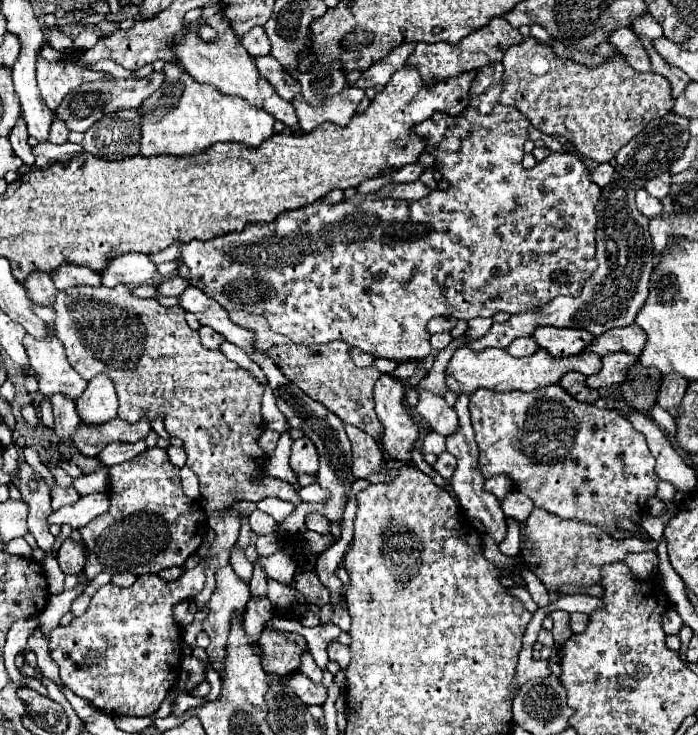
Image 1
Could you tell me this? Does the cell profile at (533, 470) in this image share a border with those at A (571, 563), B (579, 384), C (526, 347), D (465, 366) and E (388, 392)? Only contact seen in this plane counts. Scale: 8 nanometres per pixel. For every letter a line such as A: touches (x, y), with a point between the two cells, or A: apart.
A: touches (562, 517)
B: touches (572, 396)
C: apart
D: touches (511, 390)
E: apart

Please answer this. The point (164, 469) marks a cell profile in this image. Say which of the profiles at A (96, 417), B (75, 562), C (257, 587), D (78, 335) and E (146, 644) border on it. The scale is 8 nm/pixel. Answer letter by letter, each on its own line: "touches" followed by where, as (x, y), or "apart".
A: apart
B: touches (85, 562)
C: apart
D: touches (203, 507)
E: touches (147, 573)

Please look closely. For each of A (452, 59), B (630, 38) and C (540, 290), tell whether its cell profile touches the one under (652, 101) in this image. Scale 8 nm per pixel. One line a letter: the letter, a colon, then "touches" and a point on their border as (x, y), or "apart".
A: touches (511, 46)
B: touches (632, 67)
C: touches (507, 104)

